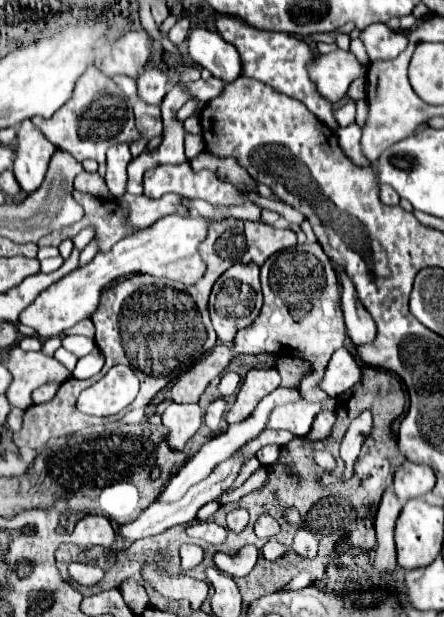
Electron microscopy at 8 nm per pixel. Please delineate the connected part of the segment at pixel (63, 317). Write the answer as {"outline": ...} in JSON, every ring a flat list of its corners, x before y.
{"outline":[[170,214,160,218,150,228,122,238,110,252,98,252,92,262,76,268,74,272,52,284,48,290,40,292,36,300,26,310,22,310,20,322,32,326,40,338,58,336,64,328,70,328,84,318,90,318,100,304,102,290,124,276,150,274,182,282,184,286,194,286,206,272,206,264,200,258,198,246,206,240,210,222,214,222,214,218,208,216]]}

